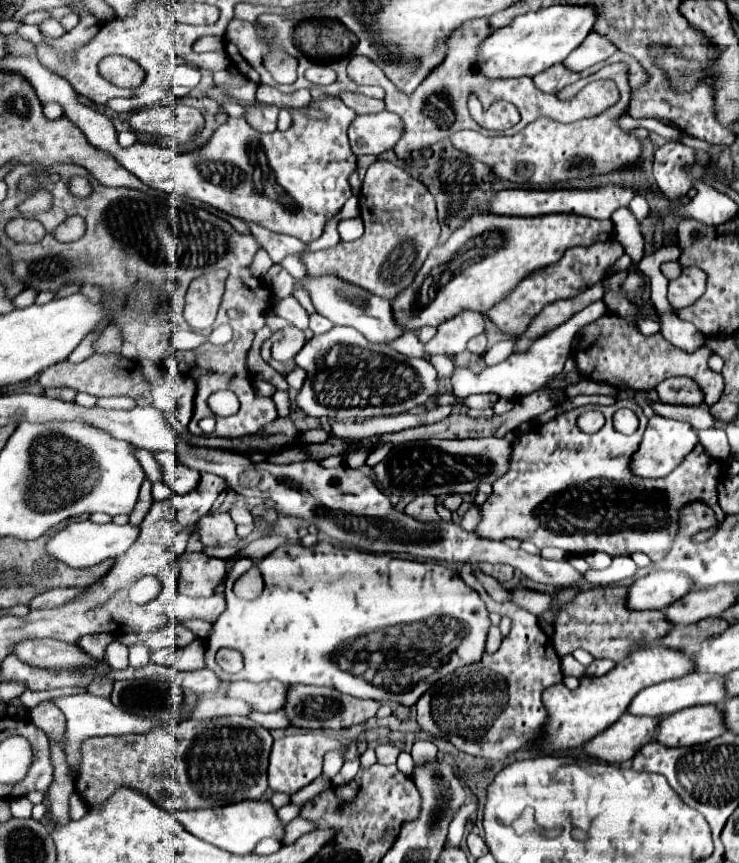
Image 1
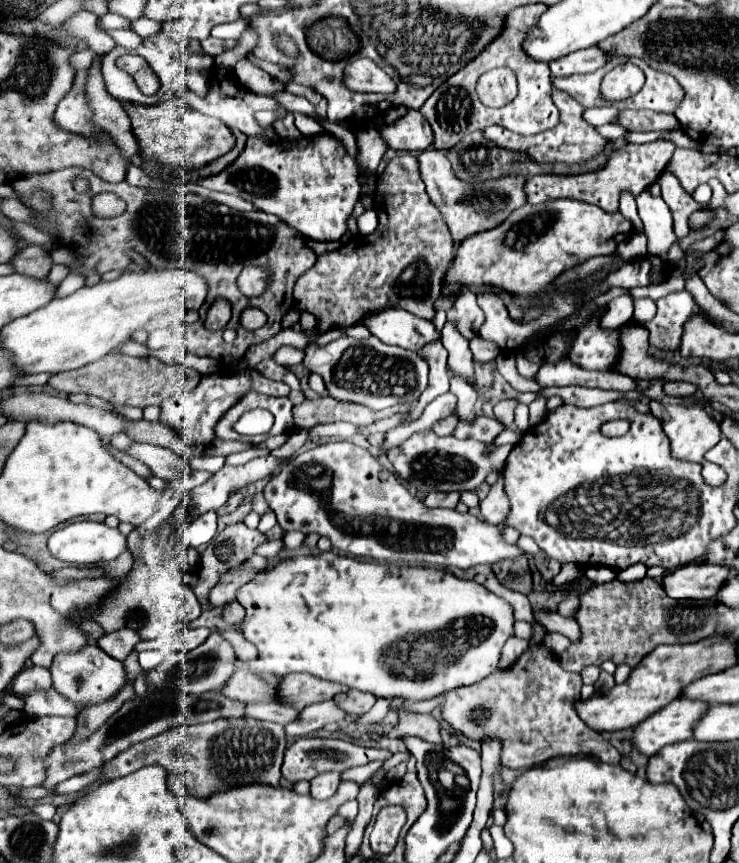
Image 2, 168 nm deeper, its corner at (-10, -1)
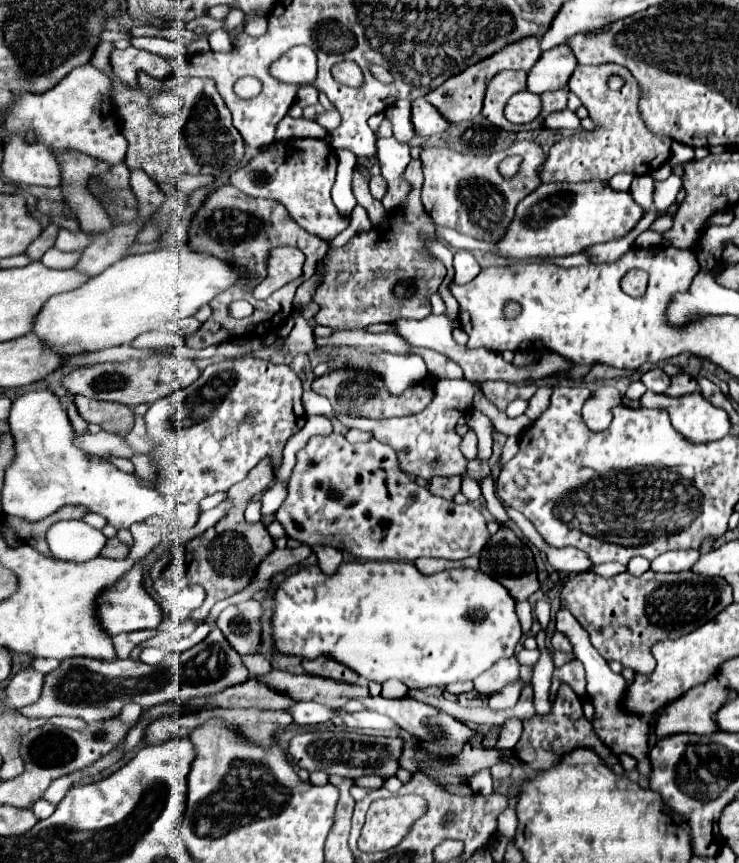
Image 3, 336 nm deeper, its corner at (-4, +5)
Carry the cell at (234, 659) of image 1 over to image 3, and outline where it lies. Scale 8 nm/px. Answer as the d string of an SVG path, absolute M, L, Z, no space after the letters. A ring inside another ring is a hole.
M246 654L246 656L242 656L242 660L244 660L244 666L248 668L248 672L250 672L252 676L268 674L268 672L272 670L270 662L268 662L262 654Z

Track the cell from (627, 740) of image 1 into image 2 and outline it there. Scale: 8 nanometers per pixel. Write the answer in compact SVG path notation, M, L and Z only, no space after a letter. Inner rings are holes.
M678 698L636 726L634 746L642 754L652 756L666 744L692 740L694 726L706 710L708 704L702 700Z

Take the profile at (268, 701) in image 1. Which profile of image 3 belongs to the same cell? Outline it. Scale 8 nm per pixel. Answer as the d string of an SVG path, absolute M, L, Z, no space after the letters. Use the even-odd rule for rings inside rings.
M318 658L314 662L302 662L302 668L312 674L312 676L320 676L320 678L332 678L338 682L346 682L346 684L360 684L362 680L358 678L358 674L354 674L350 668L330 660L330 658Z

